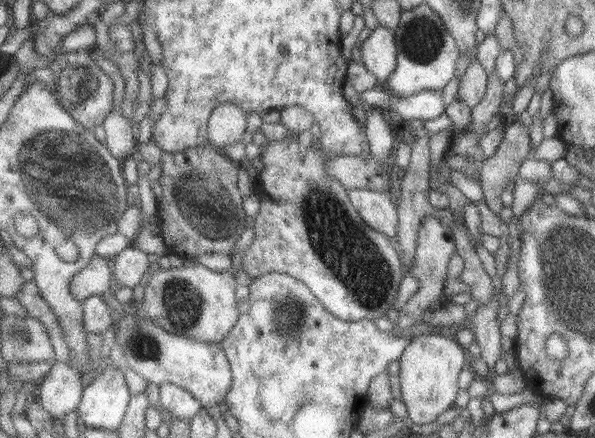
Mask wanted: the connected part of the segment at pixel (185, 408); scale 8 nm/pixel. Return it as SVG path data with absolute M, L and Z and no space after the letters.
M165 383L160 391L159 407L170 412L173 419L183 419L183 421L193 421L201 411L201 401L183 387L178 387L173 383Z

